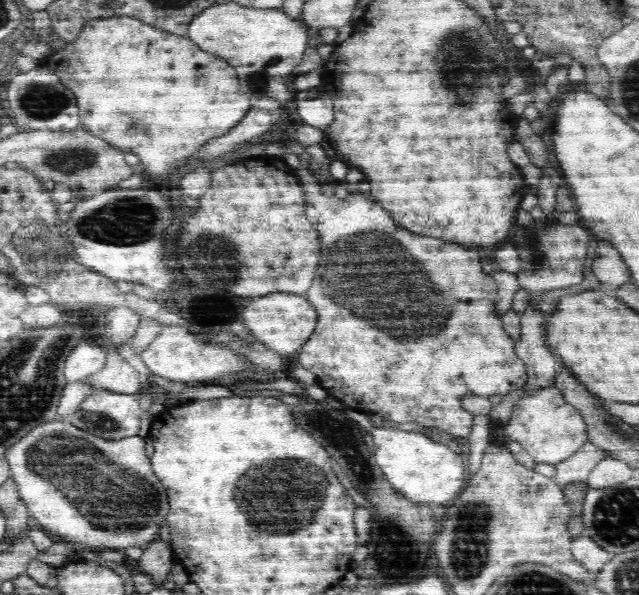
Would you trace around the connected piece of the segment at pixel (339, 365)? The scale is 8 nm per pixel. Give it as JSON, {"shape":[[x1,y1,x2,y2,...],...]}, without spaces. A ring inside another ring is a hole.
{"shape":[[311,188,311,198,307,198,307,216,311,218,311,222,315,224,319,233,321,252,319,266,312,282,313,286,303,296,316,310,316,328,294,357,309,373,317,376,317,383,331,394,333,402,341,400,343,406,349,406,367,415,371,413,379,415,384,421,397,424,417,423,424,426,423,433,431,431,431,428,439,428,445,434,451,434,465,442,472,432,475,416,463,409,461,398,467,394,485,397,495,396,495,394,505,396,509,392,523,389,528,382,526,367,515,352,515,339,511,339,511,336,505,332,502,319,495,315,493,302,496,282,492,274,485,273,481,269,482,262,479,261,479,255,475,252,476,248,463,248,459,246,459,243,449,242,446,239,427,238,427,236,413,234,409,230,403,230,401,226,395,226,393,220,387,218,387,214,387,210,383,210,381,205,363,196,349,196,347,200,339,200,339,198,327,198,321,194,321,190]]}

